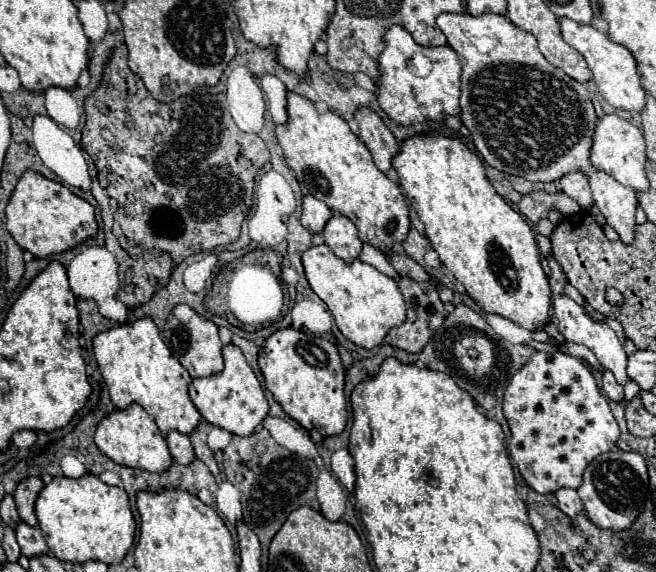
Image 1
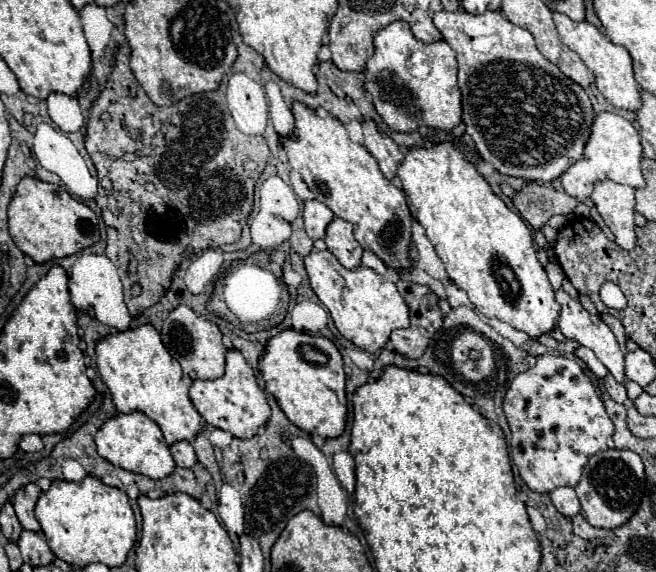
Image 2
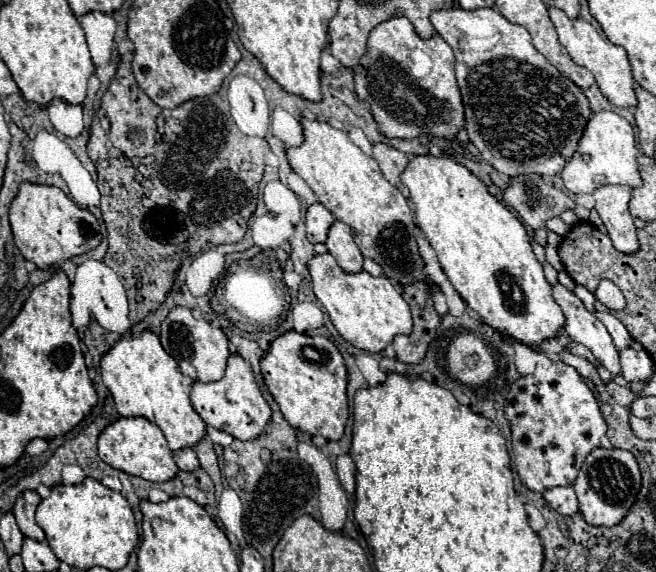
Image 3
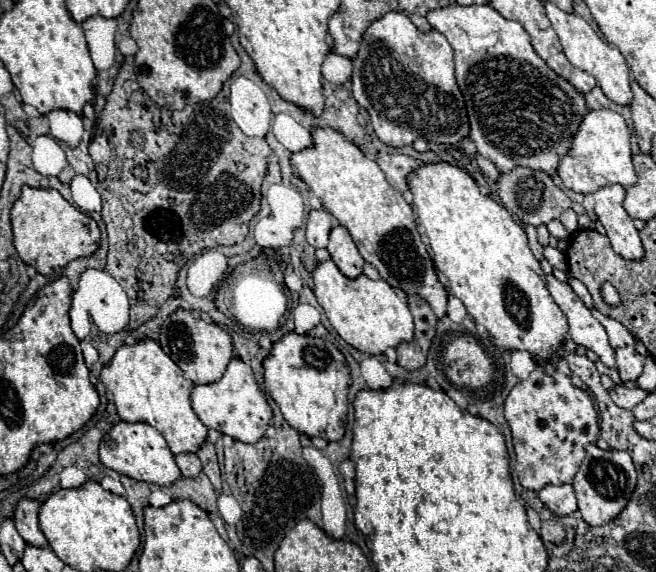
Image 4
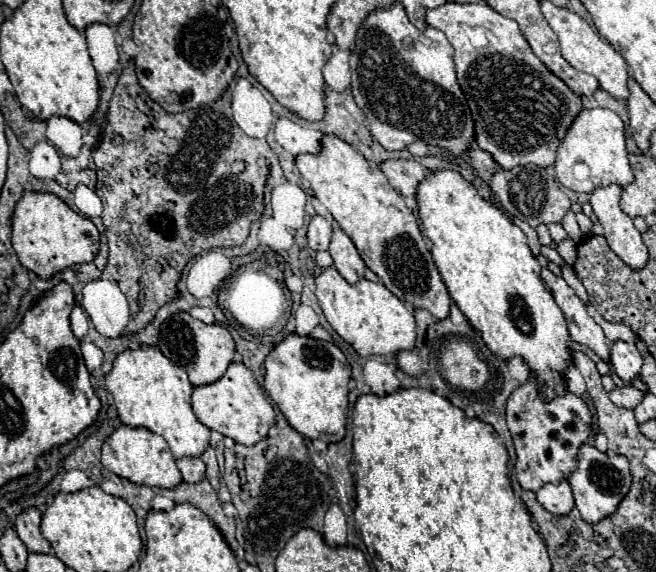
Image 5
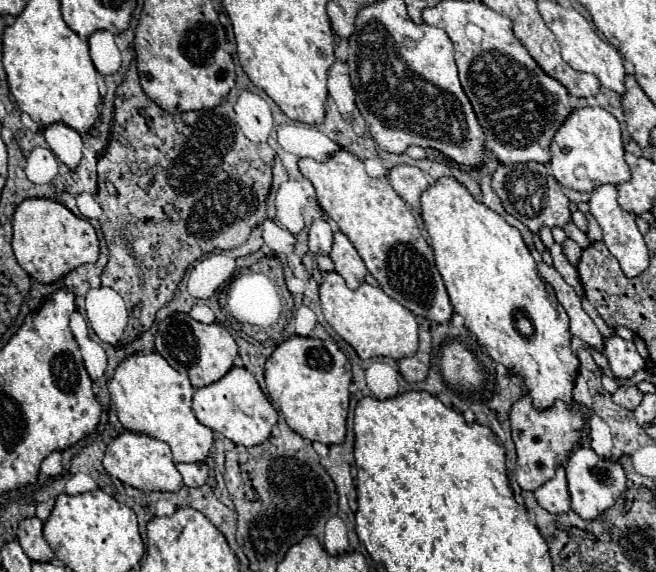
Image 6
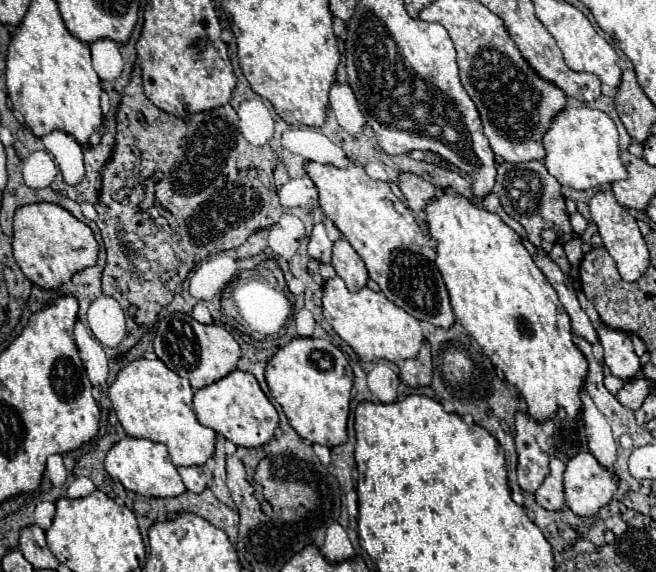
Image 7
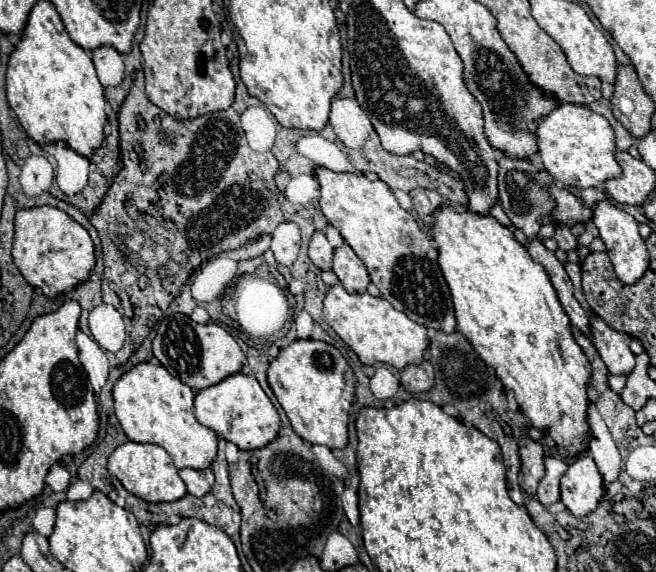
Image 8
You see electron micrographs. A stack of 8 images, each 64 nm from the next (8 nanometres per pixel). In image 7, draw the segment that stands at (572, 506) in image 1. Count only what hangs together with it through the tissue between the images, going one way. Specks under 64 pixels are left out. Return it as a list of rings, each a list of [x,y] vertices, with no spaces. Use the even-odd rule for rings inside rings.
[[[556,456],[550,458],[550,474],[540,484],[540,488],[534,492],[536,502],[546,510],[560,510],[564,508],[564,488],[562,488],[562,474],[566,464],[558,460]]]

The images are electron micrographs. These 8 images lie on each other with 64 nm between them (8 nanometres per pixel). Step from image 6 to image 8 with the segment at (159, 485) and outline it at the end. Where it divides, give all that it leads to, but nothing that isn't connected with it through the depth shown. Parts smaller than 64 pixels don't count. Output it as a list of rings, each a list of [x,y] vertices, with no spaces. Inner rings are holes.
[[[126,442],[118,446],[110,458],[108,458],[108,472],[116,476],[122,486],[132,492],[134,496],[146,500],[146,502],[174,502],[186,496],[186,484],[178,476],[178,470],[170,458],[170,454],[156,446],[156,444],[136,444]]]

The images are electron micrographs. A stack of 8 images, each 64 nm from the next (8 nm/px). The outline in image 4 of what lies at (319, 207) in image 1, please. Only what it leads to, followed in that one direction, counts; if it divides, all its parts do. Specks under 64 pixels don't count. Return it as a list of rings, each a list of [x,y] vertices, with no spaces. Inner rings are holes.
[[[312,210],[308,216],[308,228],[306,228],[308,244],[314,248],[326,248],[332,224],[334,220],[326,210]]]

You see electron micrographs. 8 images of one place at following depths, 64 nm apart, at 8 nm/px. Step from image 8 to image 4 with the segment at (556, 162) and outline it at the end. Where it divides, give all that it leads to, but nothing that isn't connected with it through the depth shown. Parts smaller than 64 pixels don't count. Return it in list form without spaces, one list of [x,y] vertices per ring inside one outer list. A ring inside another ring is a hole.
[[[608,108],[588,110],[578,126],[578,132],[572,138],[572,146],[566,156],[560,158],[558,176],[562,184],[574,192],[588,194],[610,184],[622,184],[624,188],[636,184],[636,174],[632,168],[630,152],[630,130],[624,118]]]

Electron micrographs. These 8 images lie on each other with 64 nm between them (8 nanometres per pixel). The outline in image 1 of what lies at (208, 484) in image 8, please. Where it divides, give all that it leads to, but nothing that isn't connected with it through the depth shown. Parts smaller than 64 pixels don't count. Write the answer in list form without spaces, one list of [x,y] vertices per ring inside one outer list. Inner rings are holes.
[[[170,432],[166,442],[168,442],[168,448],[170,448],[170,454],[172,454],[174,462],[186,466],[186,464],[192,464],[192,460],[196,460],[194,448],[192,448],[188,436],[184,436],[180,432]]]

